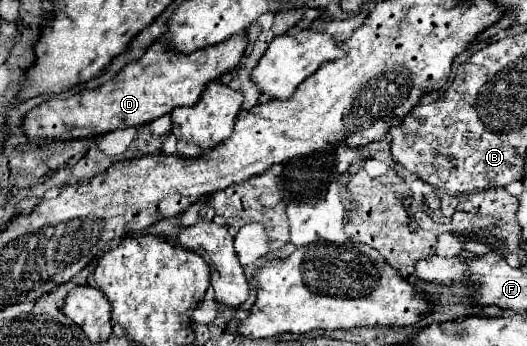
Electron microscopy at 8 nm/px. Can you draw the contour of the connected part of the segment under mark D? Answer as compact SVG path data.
M235 36L221 44L207 46L193 54L183 56L169 52L163 44L153 44L143 54L143 58L127 64L107 84L93 90L81 90L63 100L53 98L29 110L23 118L21 130L27 134L29 140L39 142L39 140L63 140L63 136L67 134L75 140L75 138L99 136L117 128L149 124L155 118L169 114L177 106L195 104L203 88L211 80L237 66L237 62L245 52L245 46L247 38Z

